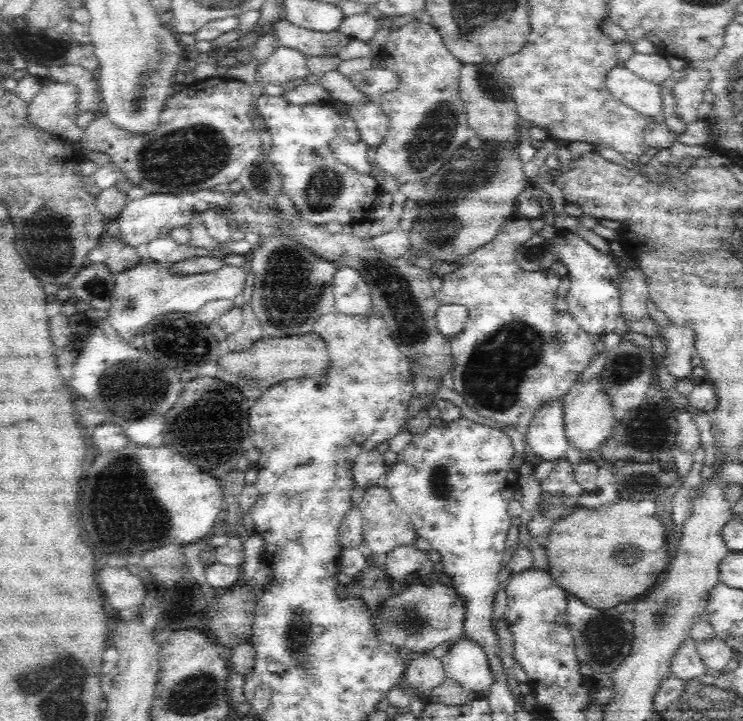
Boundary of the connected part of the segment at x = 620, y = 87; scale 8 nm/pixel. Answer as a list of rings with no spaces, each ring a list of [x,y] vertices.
[[[614,67],[606,76],[610,95],[646,118],[660,119],[663,113],[661,85],[642,80],[626,67]]]

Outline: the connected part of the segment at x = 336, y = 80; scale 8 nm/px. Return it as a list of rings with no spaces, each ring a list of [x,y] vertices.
[[[338,69],[325,72],[317,78],[319,78],[319,85],[329,97],[333,97],[335,101],[340,101],[345,106],[356,106],[356,104],[362,104],[362,102],[370,100],[370,97],[366,97],[358,88],[354,88],[353,83],[338,72]]]

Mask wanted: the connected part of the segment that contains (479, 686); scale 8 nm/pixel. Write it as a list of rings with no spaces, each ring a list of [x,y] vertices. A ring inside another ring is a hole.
[[[461,639],[452,644],[448,654],[441,658],[441,664],[445,670],[444,682],[431,690],[429,700],[444,705],[463,705],[472,701],[470,691],[482,692],[493,683],[493,672],[490,670],[490,662],[486,659],[486,653],[478,644],[469,639]]]

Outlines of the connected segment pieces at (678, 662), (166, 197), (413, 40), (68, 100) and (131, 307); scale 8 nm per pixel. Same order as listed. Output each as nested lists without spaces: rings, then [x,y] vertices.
[[[689,637],[681,644],[678,653],[671,661],[671,673],[684,683],[688,680],[698,680],[699,676],[706,674],[706,667],[698,655],[692,638]]]
[[[160,193],[130,200],[114,218],[118,225],[116,240],[142,250],[152,240],[169,237],[172,230],[186,227],[188,222],[194,218],[195,212],[192,208],[192,200],[180,194]]]
[[[416,20],[398,27],[397,30],[389,30],[386,45],[382,49],[386,54],[386,68],[396,74],[397,84],[392,92],[378,98],[384,115],[388,117],[388,132],[376,150],[376,165],[392,175],[400,185],[422,181],[424,178],[430,179],[455,156],[454,152],[466,145],[471,134],[465,106],[459,96],[462,63],[450,54],[432,24]]]
[[[61,82],[43,83],[39,94],[34,98],[28,108],[28,125],[34,125],[38,131],[52,133],[60,136],[70,143],[80,143],[82,130],[77,126],[78,118],[78,90],[73,84]]]
[[[143,255],[135,267],[115,275],[107,318],[118,331],[118,336],[129,342],[134,336],[142,335],[143,328],[157,316],[168,312],[198,315],[205,304],[222,299],[233,300],[243,292],[247,273],[246,267],[232,265],[224,265],[214,272],[180,273],[170,265],[148,264],[147,257]]]

